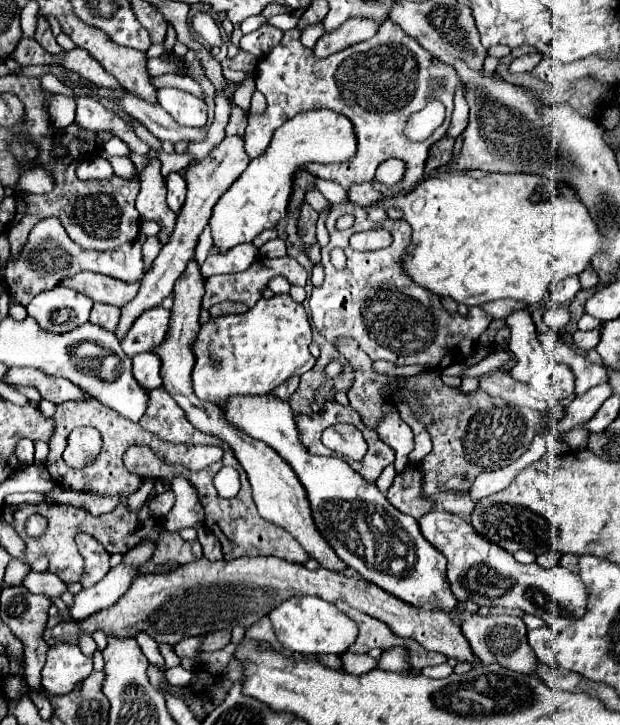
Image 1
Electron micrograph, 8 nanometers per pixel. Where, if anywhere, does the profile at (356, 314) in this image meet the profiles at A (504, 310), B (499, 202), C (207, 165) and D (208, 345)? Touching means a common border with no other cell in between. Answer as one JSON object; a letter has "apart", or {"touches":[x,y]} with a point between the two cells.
{"A":{"touches":[487,312]},"B":{"touches":[405,271]},"C":"apart","D":{"touches":[310,319]}}

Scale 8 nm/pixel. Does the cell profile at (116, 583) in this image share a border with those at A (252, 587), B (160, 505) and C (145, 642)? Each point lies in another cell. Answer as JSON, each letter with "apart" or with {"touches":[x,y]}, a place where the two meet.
{"A":{"touches":[111,605]},"B":"apart","C":"apart"}

